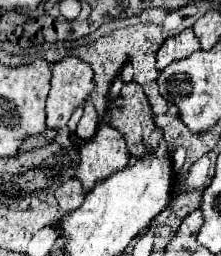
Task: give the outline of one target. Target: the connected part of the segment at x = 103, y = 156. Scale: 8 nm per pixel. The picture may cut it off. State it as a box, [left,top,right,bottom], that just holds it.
[76,124,128,192]

